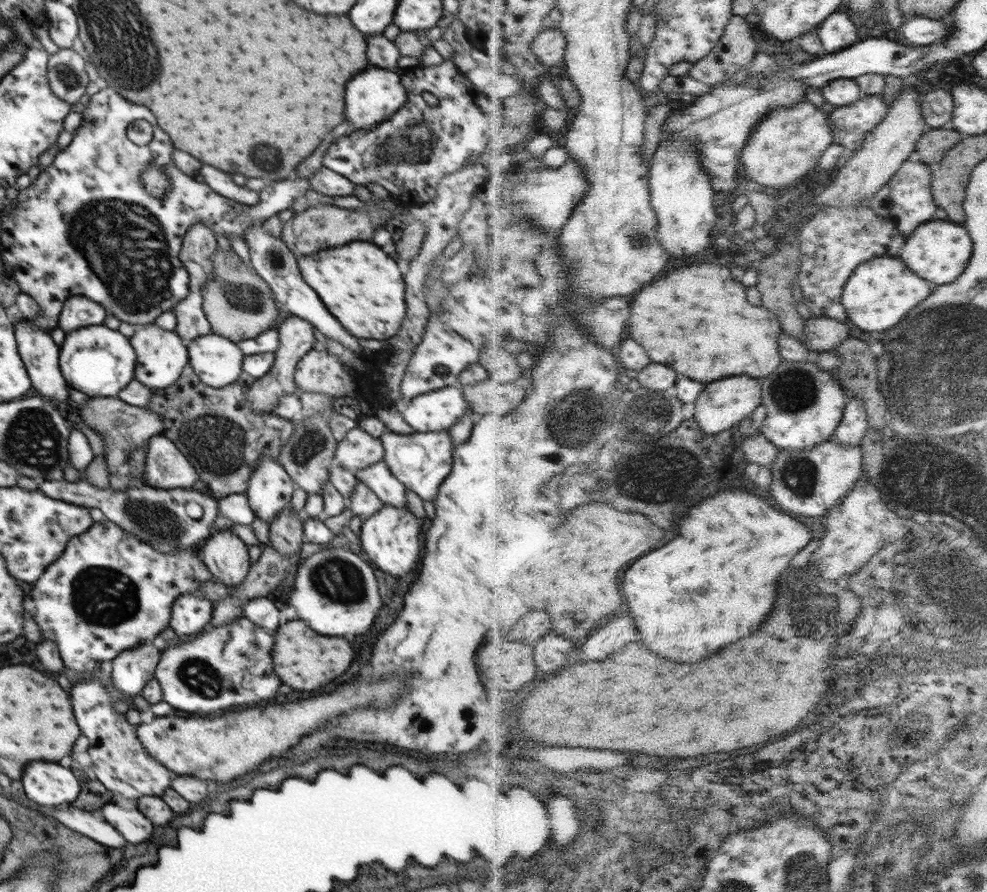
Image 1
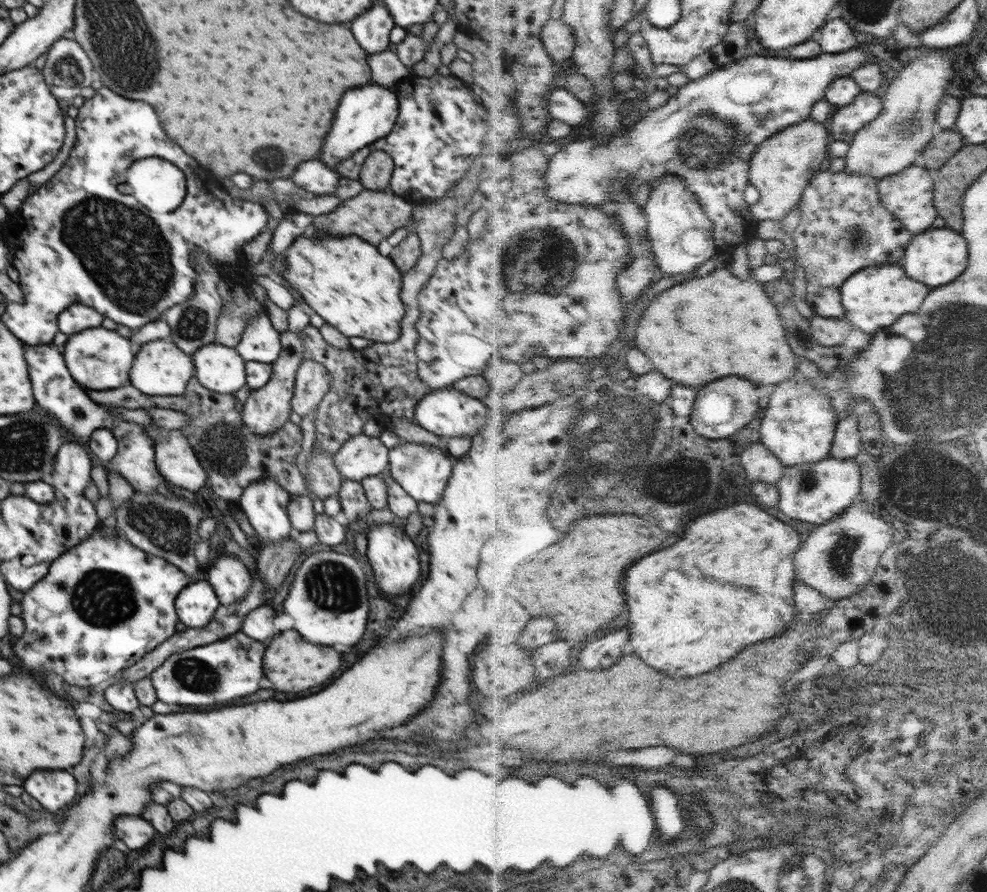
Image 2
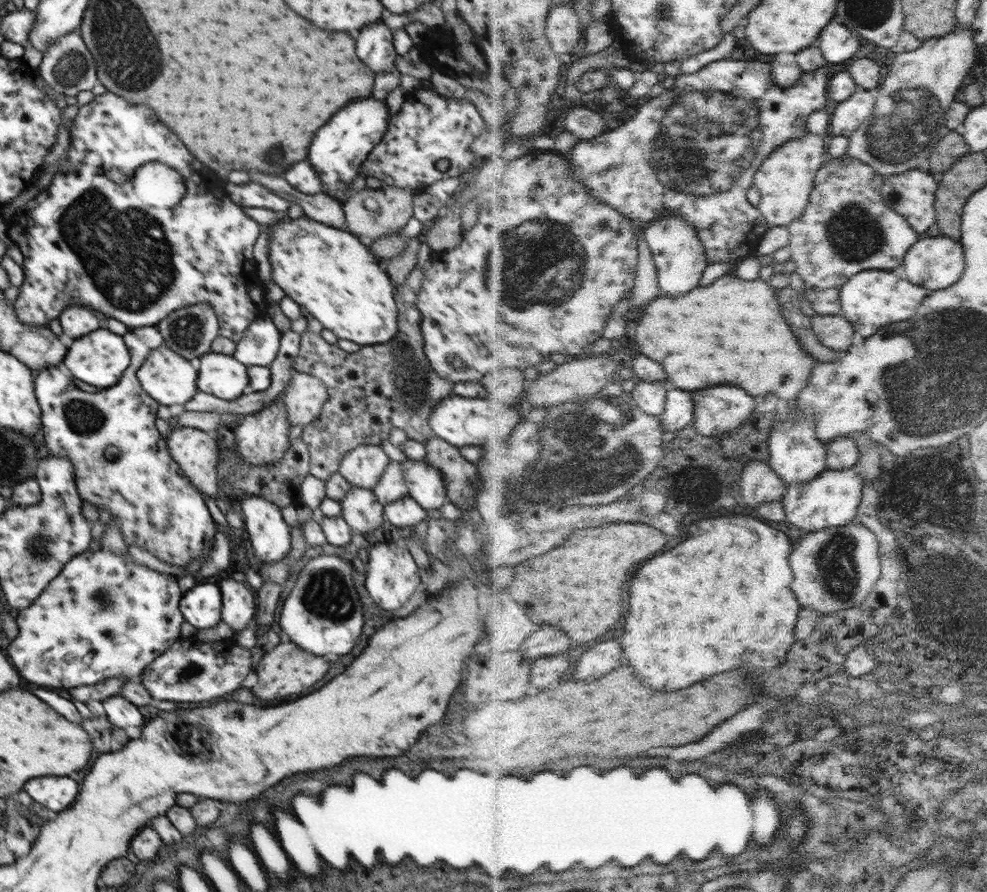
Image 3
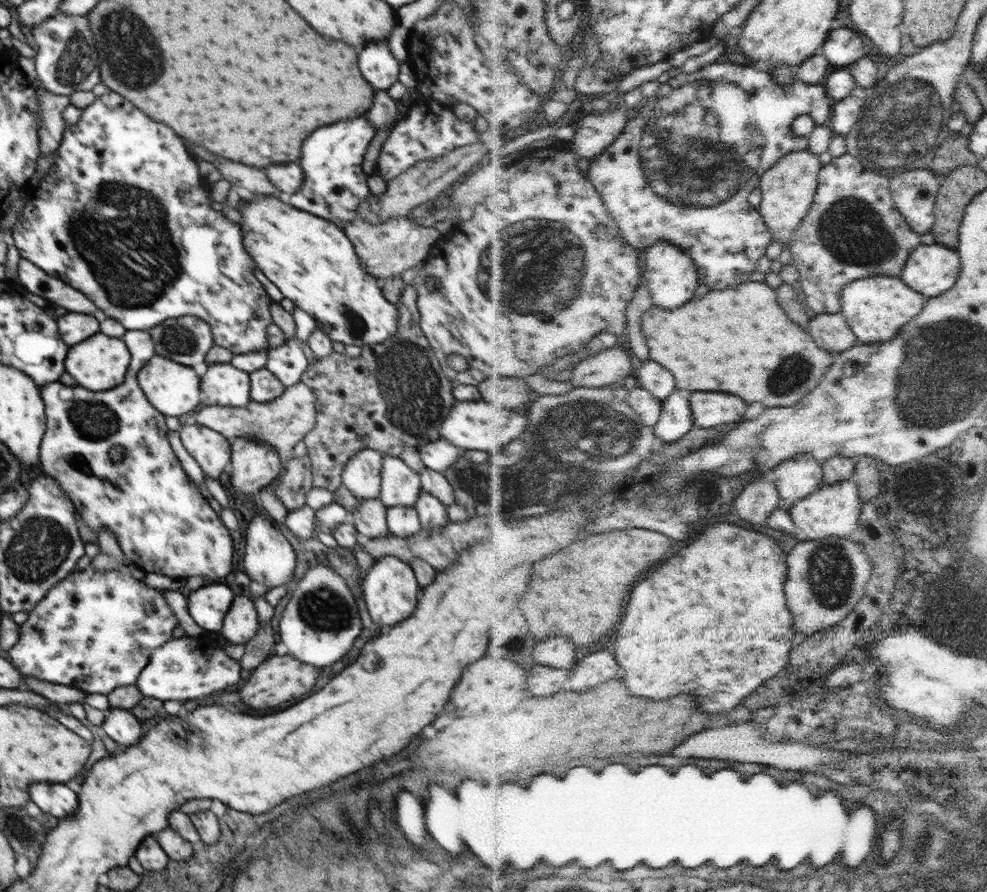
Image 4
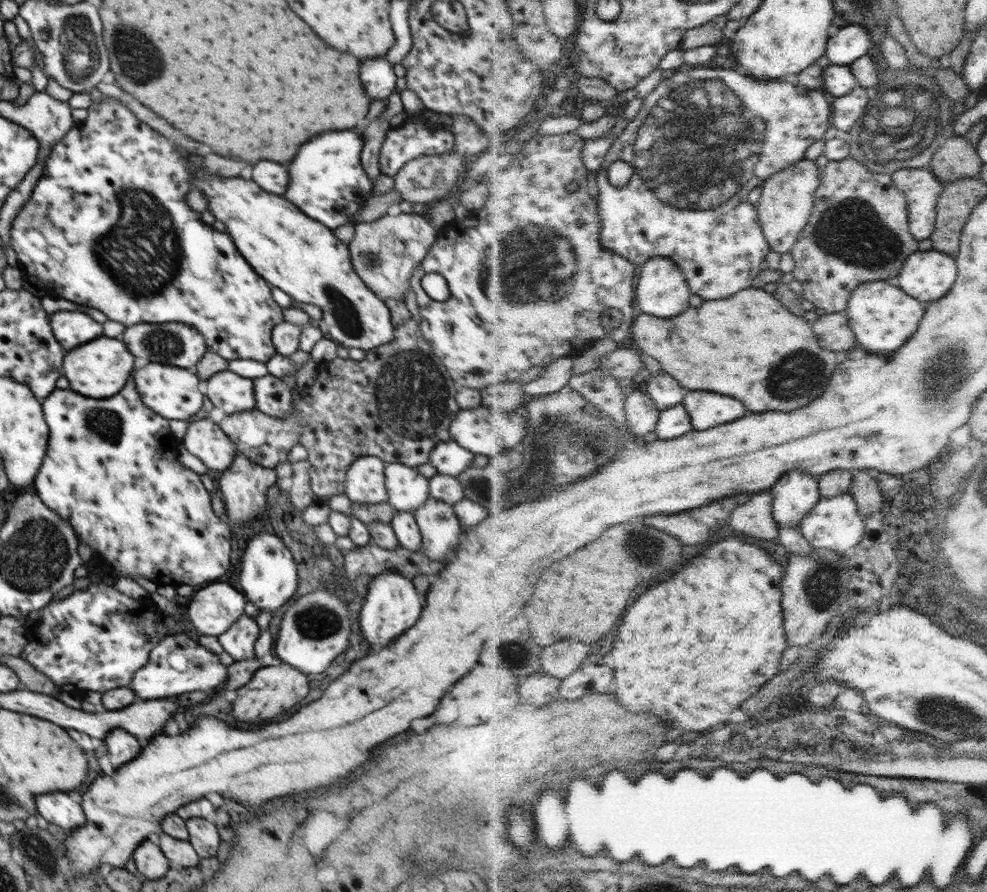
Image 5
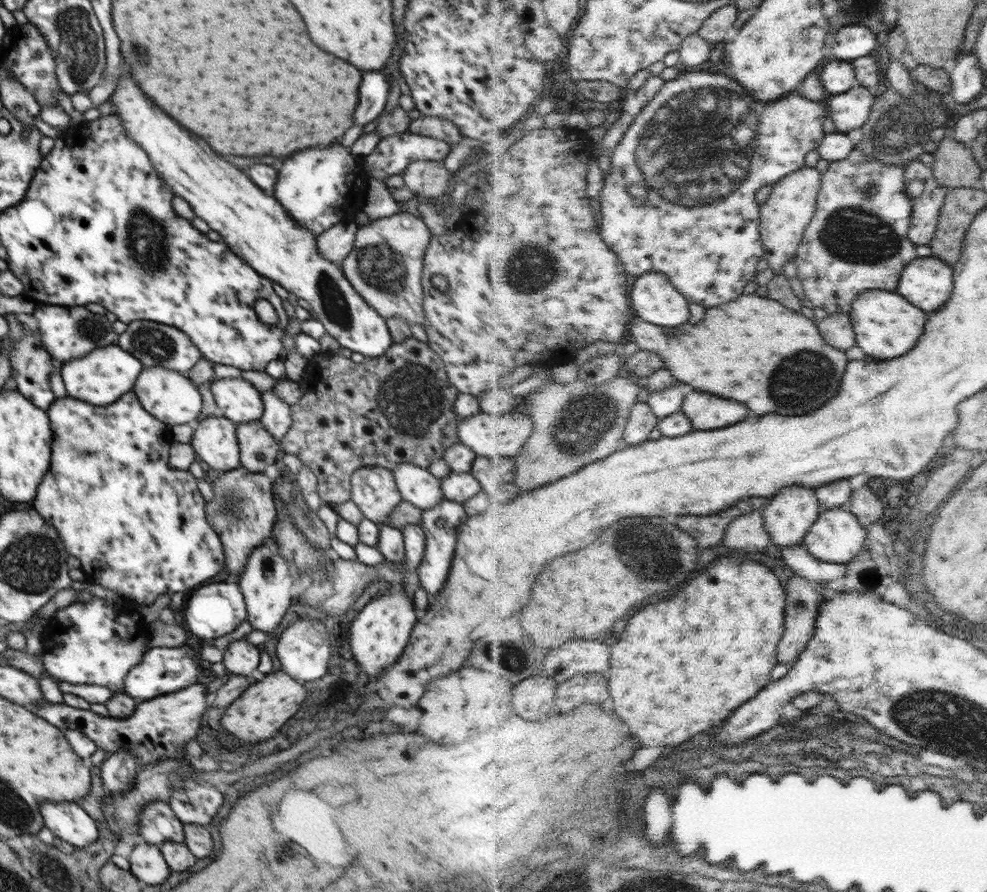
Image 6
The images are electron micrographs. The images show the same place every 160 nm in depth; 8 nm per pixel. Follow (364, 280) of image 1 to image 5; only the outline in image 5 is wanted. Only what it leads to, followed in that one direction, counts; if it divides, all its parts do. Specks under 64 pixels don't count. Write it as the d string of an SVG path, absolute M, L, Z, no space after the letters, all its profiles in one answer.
M186 154L184 156L184 160L192 166L192 174L193 176L193 184L194 187L198 190L202 191L202 194L205 194L205 197L208 201L208 210L212 212L215 216L215 220L220 220L220 222L224 223L226 226L226 233L230 235L230 238L234 240L234 244L237 246L238 253L246 260L246 262L250 263L250 266L253 266L253 269L268 283L272 284L272 286L276 286L276 288L280 288L293 298L296 302L304 302L304 304L314 304L314 306L318 306L322 311L322 318L316 323L322 330L322 334L324 338L336 341L342 346L346 346L346 348L360 348L360 350L366 350L370 352L379 346L384 344L388 344L391 340L394 340L394 329L390 311L388 307L385 305L383 300L380 300L365 284L362 282L362 279L354 272L353 264L350 259L350 252L348 251L348 247L341 240L336 238L333 229L328 226L324 226L321 222L306 216L297 206L294 206L293 202L289 200L284 200L283 195L276 195L266 192L265 190L260 190L252 180L242 180L242 178L226 178L226 180L222 180L222 178L216 178L216 176L210 176L210 174L206 174L204 170L202 170L202 162L200 162L200 158L196 156L196 154Z

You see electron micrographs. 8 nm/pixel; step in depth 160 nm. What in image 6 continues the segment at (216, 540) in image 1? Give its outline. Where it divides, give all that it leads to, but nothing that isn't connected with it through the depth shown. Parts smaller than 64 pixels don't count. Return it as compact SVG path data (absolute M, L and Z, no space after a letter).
M246 637L228 644L224 650L223 663L228 674L250 676L260 662L261 649L248 643Z

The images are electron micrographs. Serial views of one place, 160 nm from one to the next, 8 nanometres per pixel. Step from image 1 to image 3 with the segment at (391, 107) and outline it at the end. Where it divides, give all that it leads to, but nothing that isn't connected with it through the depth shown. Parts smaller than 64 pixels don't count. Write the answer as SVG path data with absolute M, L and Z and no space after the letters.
M376 98L356 100L336 112L334 118L330 118L330 122L326 122L326 126L322 126L318 134L314 134L314 140L308 150L308 162L322 181L322 193L342 200L345 190L349 189L354 178L359 175L366 157L386 134L389 118L386 101L382 102Z

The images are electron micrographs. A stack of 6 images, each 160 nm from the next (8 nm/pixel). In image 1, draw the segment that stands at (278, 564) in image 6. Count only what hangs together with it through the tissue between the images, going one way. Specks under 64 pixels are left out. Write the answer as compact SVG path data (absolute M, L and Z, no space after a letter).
M262 455L253 468L245 494L255 516L270 524L288 506L296 488L296 484L277 461Z

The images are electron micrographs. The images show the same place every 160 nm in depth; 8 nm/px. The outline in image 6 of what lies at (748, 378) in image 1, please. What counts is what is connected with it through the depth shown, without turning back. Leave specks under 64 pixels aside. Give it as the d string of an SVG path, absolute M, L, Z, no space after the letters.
M694 392L685 402L686 414L696 420L698 430L732 426L750 416L750 408L746 404L712 396L708 392Z

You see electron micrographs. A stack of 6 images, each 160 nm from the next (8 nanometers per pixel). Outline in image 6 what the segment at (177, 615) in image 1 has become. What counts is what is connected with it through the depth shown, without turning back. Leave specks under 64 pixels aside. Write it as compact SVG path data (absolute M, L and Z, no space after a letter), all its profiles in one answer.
M211 581L196 588L194 594L186 602L183 616L192 634L211 641L224 636L224 634L230 634L246 621L247 608L238 583L216 582L216 584L212 584Z

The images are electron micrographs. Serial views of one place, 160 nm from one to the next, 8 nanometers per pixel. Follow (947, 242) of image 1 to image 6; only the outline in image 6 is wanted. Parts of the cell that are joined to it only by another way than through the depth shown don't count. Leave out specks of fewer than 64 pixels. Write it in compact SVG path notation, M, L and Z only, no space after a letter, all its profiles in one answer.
M934 255L919 256L908 265L896 291L930 314L950 298L952 280L953 267L948 263Z

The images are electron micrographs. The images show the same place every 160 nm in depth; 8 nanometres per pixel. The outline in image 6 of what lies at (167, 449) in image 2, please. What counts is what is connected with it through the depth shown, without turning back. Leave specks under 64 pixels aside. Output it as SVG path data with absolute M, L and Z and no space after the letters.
M211 415L195 424L190 445L210 469L235 470L241 466L237 423Z

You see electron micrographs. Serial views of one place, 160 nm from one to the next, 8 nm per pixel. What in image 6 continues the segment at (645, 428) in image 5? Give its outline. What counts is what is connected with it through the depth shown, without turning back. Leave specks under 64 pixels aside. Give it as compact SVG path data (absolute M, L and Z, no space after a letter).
M643 399L634 405L634 410L628 425L625 439L628 445L638 446L650 440L652 432L659 426L660 418L654 412L648 399Z

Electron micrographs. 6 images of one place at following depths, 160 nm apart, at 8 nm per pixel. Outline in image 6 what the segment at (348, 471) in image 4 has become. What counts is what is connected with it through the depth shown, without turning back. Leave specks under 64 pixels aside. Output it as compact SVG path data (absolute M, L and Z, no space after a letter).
M364 467L352 474L350 498L367 520L386 525L389 516L402 502L392 471L381 467Z

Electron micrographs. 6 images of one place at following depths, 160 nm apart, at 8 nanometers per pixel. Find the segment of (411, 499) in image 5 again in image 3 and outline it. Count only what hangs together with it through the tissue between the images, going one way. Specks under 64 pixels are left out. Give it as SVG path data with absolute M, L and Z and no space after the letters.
M390 460L389 466L378 480L376 487L371 491L376 496L377 501L384 507L400 501L404 497L409 497L400 463Z

